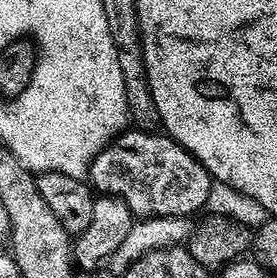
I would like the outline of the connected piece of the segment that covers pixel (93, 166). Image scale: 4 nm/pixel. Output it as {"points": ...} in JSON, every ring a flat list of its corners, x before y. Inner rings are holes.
{"points":[[129,127,126,128,125,132,118,133,114,136,113,140,106,144,106,147,103,151,99,151,99,155,95,155,95,159,89,162,89,171,87,174,87,181,90,186,98,194,108,195,111,197,117,197,123,203,127,203,127,207,132,211,134,218,140,219,143,217,152,217,154,215,159,217,166,217,167,215,183,215,184,217,193,217,197,215,197,212,204,207,205,204,209,201,209,196,213,193,213,188,215,188,215,182,212,177,209,176,209,173,199,163,195,158,193,158,178,141,174,141,172,137,166,135,164,132,156,131,157,133,149,133,153,131,146,131,141,127]]}

